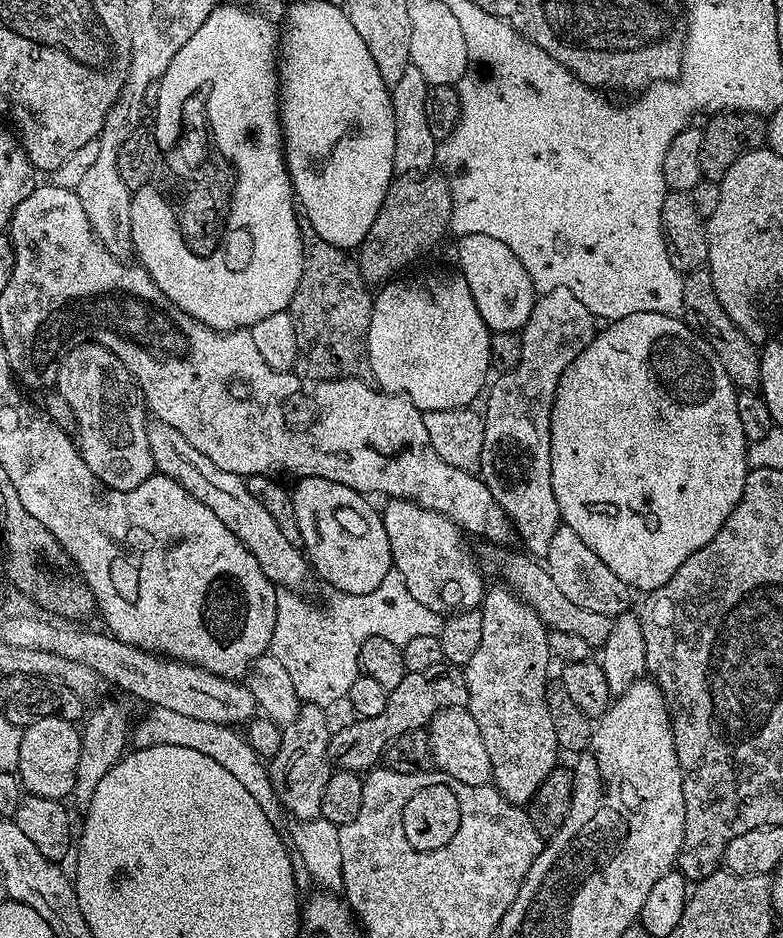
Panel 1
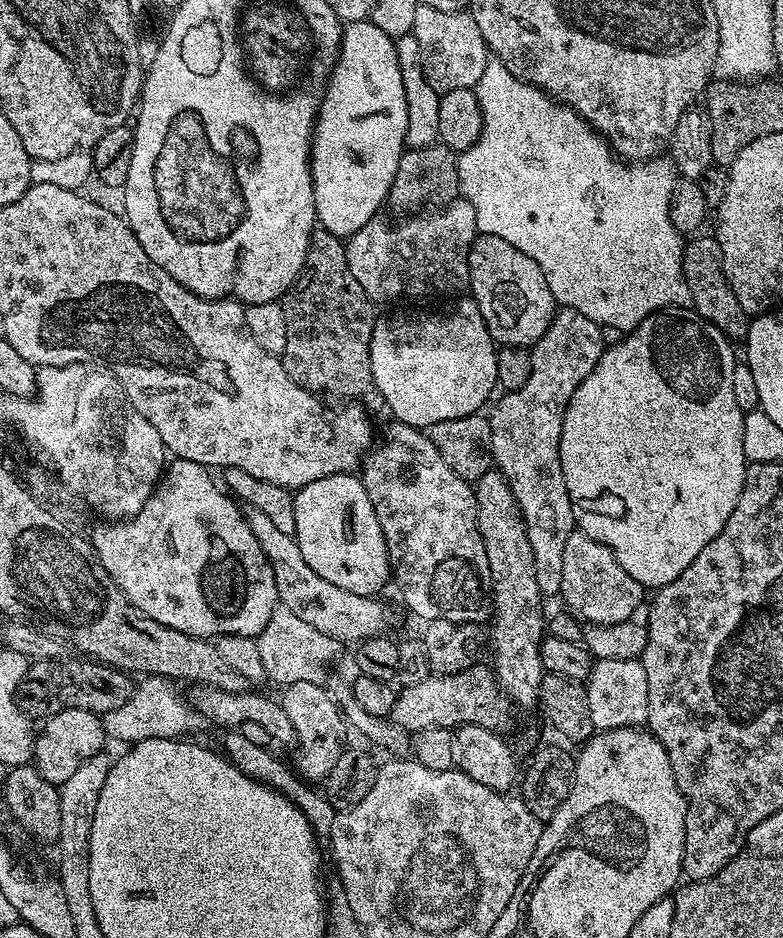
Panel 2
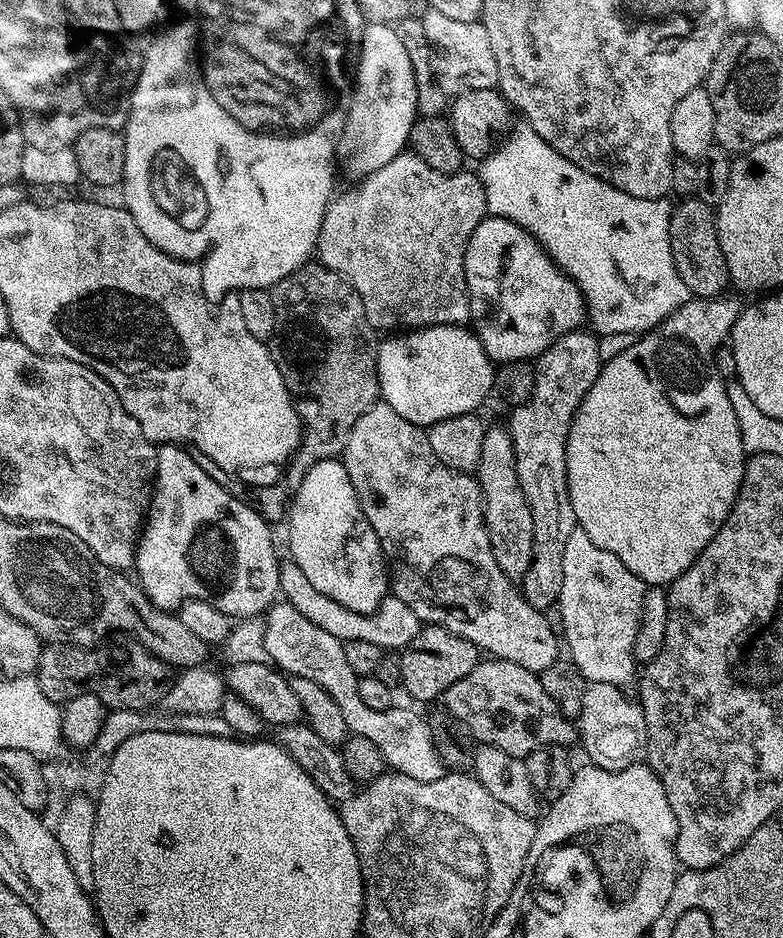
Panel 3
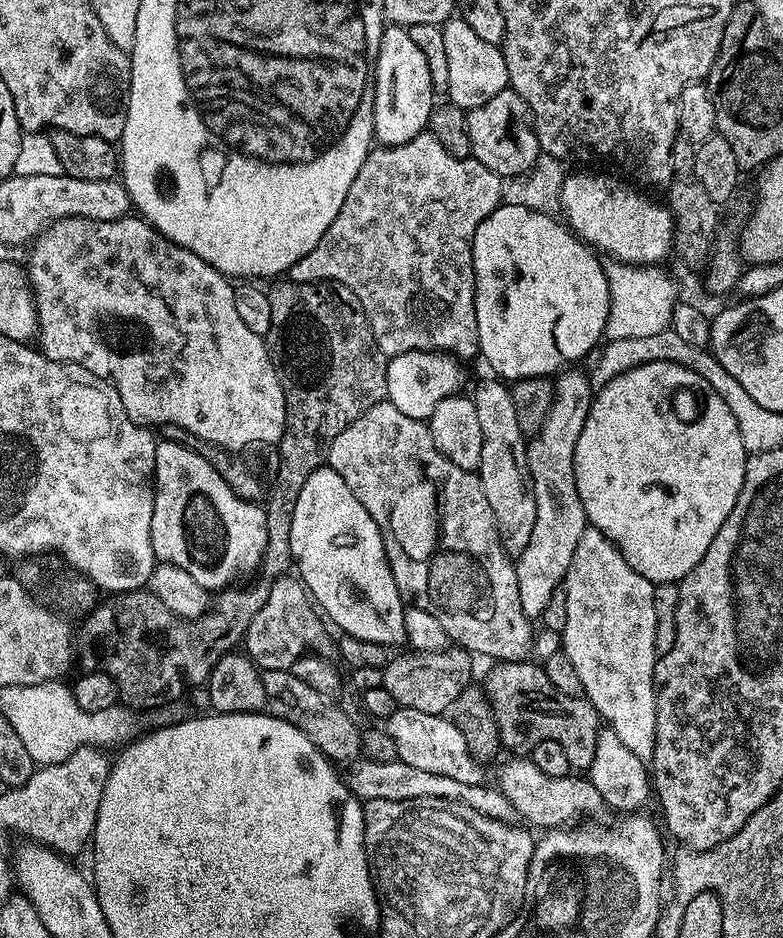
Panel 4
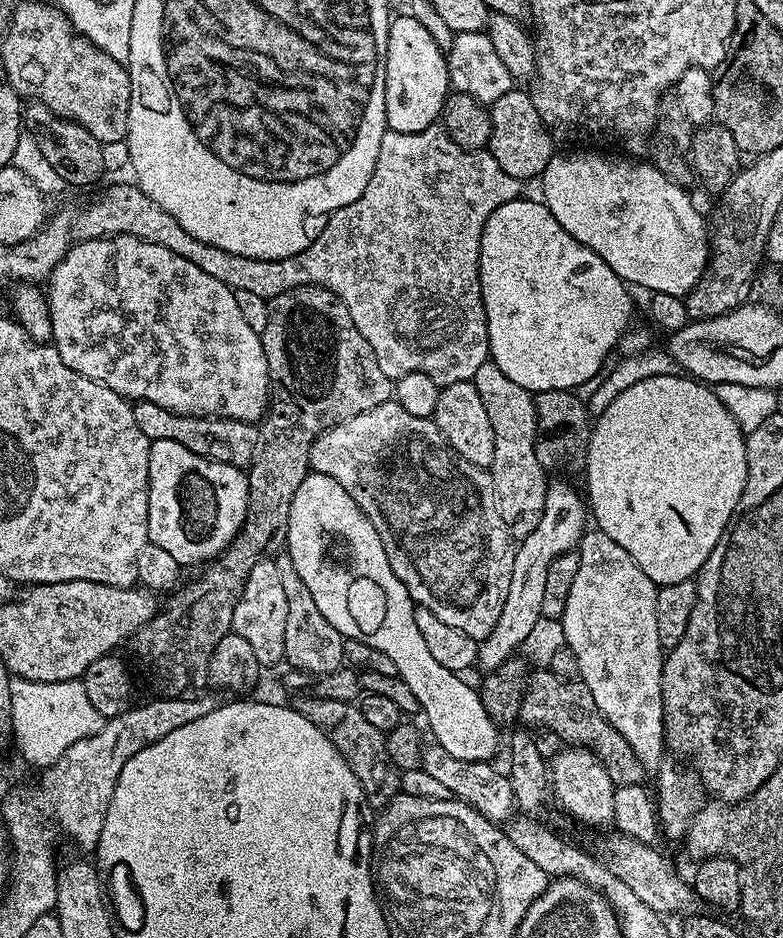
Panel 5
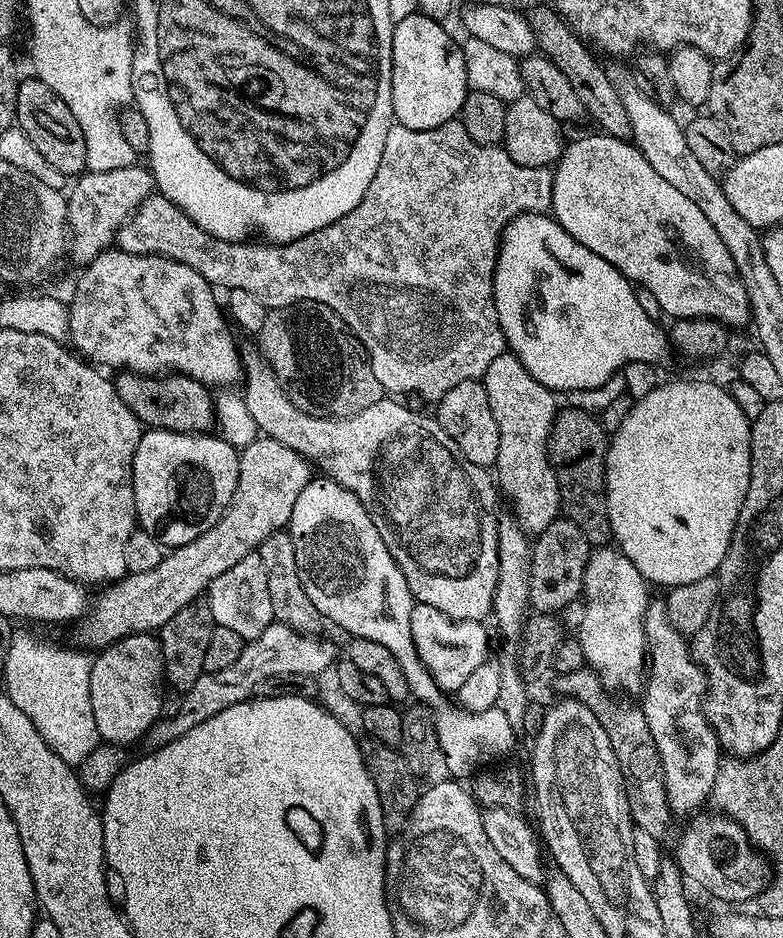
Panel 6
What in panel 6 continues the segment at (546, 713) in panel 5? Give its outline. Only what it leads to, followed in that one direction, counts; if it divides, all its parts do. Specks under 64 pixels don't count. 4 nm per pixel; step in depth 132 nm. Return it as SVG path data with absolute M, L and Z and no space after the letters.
M585 666L578 670L570 670L570 674L560 676L561 697L582 702L602 722L602 730L606 730L606 738L610 738L610 746L618 758L618 766L622 770L624 789L628 805L632 811L633 825L639 831L648 832L654 837L674 820L664 785L664 771L658 750L654 746L654 738L650 734L650 726L646 726L643 707L627 704L624 700L615 700L611 696L600 675Z

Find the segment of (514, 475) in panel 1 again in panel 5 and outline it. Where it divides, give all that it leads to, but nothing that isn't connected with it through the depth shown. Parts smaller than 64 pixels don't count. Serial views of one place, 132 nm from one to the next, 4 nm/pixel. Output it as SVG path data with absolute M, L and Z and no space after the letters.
M553 479L546 490L546 510L542 510L542 522L538 522L534 534L530 534L516 544L514 566L510 570L510 590L506 590L506 602L502 602L502 614L498 614L498 622L491 634L485 640L479 641L476 650L476 664L478 668L481 668L481 673L490 673L495 668L501 668L507 660L513 659L515 652L512 651L535 630L536 623L541 623L542 597L545 594L547 570L556 558L566 555L579 545L580 538L586 531L584 516L586 520L585 497L581 493L579 496L566 481Z

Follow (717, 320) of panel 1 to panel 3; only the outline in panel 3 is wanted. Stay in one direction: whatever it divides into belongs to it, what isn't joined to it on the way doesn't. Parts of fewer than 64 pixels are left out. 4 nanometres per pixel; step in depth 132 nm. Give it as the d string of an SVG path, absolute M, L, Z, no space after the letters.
M684 198L672 209L670 218L670 254L674 258L674 266L686 282L689 293L696 298L715 298L729 287L728 267L726 258L722 254L722 246L718 246L718 234L716 233L716 213L713 205L702 202L698 198Z

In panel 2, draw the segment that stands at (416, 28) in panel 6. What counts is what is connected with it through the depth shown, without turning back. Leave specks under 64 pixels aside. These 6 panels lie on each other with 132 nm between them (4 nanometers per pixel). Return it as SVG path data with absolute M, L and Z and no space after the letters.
M370 18L344 24L340 54L328 77L324 97L316 109L308 162L310 199L316 204L319 227L335 236L347 238L362 230L366 222L377 219L379 212L376 211L385 207L400 156L406 150L405 138L406 94L402 91L402 74L398 70L395 39L378 30Z

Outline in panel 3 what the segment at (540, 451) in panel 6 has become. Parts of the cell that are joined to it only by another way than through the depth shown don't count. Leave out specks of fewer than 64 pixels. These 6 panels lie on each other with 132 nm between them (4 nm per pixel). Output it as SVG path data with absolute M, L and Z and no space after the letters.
M485 427L482 458L478 458L474 479L480 485L480 497L484 500L484 525L490 534L490 546L494 550L494 558L512 581L523 581L532 565L536 535L534 518L530 514L526 494L522 494L522 486L518 482L514 442L507 427Z

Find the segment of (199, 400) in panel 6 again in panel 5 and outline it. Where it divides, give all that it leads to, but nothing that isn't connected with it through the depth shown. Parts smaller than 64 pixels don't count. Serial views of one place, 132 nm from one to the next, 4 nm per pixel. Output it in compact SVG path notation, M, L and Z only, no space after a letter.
M138 400L132 404L134 422L142 434L150 441L178 442L178 446L186 446L186 450L194 450L199 456L216 457L235 468L247 469L252 460L252 451L256 448L255 434L257 425L247 420L231 420L221 416L183 416L170 410L162 410L162 406L154 406L154 402Z

